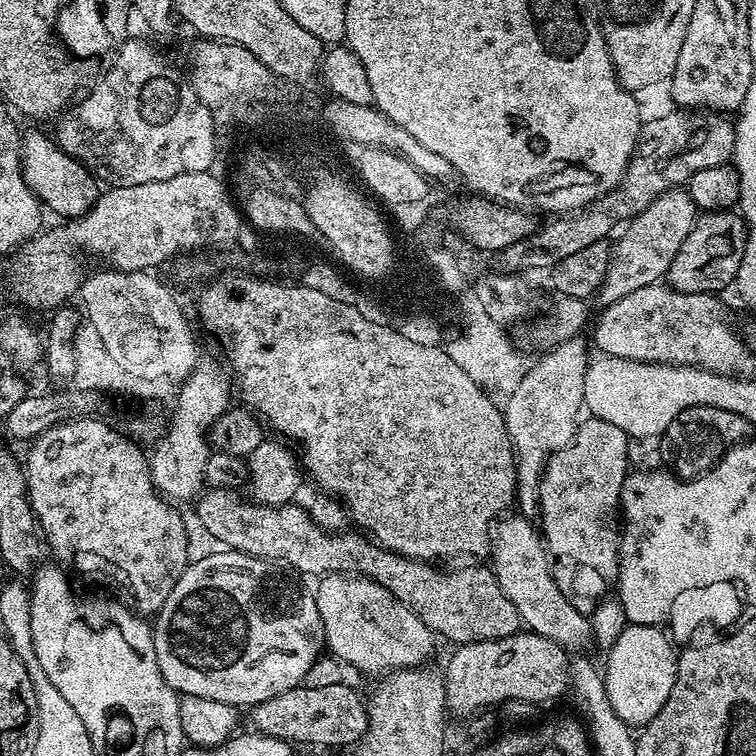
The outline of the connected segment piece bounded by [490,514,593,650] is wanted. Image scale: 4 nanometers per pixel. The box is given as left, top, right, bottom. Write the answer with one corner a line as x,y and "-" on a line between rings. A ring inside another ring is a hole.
504,514
493,523
490,533
490,567
496,576
502,594
514,602
521,625
529,632
537,632
565,650
584,650
593,643
592,621
571,604
558,590
550,567
548,549
544,547
541,533
531,519
519,514

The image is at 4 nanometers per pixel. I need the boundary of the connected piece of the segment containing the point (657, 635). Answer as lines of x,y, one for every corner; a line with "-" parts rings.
625,623
622,634
607,649
608,661
602,664
604,689
614,714
622,718
629,726
649,724
666,706
666,698
670,698
670,690
676,677
677,649
670,639
669,633
663,627
655,624

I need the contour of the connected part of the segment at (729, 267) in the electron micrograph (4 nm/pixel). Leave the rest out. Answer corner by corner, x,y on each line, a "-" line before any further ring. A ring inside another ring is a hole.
721,210
719,212
706,212
697,215
692,229
686,234
686,240
678,246
678,252
674,254
668,266
666,283
669,288
679,292
711,292
719,293
719,288
724,288
733,283
738,274
738,266
742,262
744,253
744,240
748,236
748,229
744,227
744,218
736,210

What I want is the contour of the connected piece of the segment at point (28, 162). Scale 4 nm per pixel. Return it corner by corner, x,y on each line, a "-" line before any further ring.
32,132
23,137
20,141
21,168
25,180
41,205
52,212
57,212
60,218
73,218
84,216
94,206
98,197
98,180
88,171
76,158
68,156
56,143
51,135
43,136
40,132

